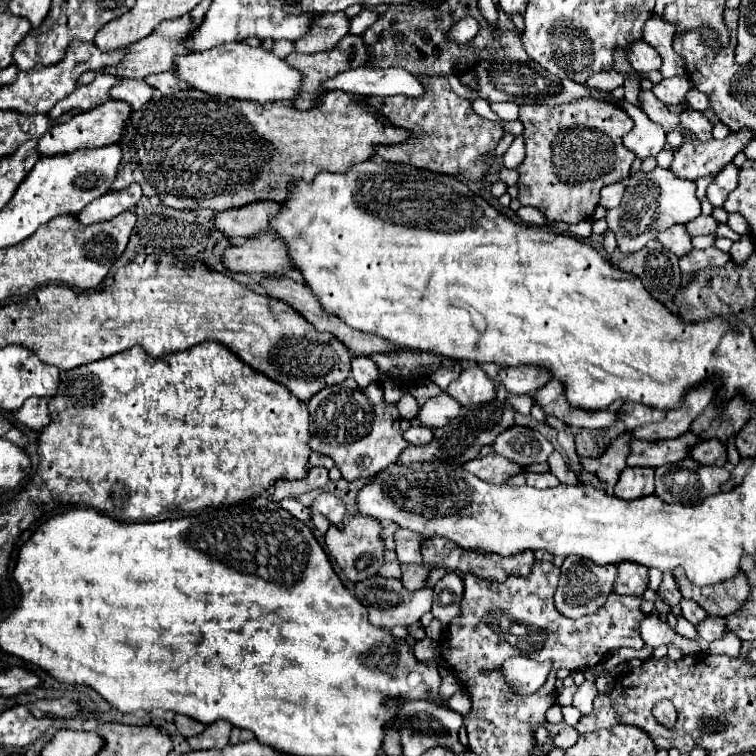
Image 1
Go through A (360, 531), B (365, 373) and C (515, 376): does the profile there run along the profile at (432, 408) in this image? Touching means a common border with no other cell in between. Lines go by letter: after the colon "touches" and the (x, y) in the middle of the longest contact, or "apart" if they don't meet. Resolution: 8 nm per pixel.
A: apart
B: apart
C: apart

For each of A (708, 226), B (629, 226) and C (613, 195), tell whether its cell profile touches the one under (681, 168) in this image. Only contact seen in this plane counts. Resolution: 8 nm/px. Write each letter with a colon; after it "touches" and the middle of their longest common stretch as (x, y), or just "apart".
A: apart
B: touches (679, 177)
C: apart

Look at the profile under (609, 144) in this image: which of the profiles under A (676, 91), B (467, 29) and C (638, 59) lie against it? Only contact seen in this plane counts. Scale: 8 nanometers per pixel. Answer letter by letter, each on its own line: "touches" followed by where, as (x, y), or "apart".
A: apart
B: apart
C: apart

